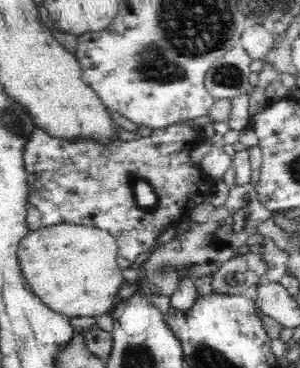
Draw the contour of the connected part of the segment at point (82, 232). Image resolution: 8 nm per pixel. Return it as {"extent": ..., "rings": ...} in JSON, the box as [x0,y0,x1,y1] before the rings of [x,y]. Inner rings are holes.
{"extent":[17,225,123,317],"rings":[[[58,225],[41,227],[29,231],[18,245],[17,255],[22,274],[31,287],[33,294],[43,301],[51,310],[73,317],[99,317],[114,310],[123,285],[123,269],[117,265],[118,245],[113,235],[93,226]]]}

